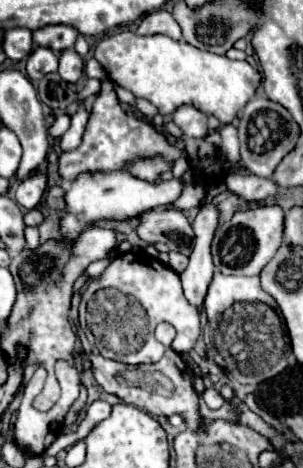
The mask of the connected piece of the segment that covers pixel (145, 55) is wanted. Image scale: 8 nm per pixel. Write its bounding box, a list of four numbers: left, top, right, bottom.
[94,30,262,124]

